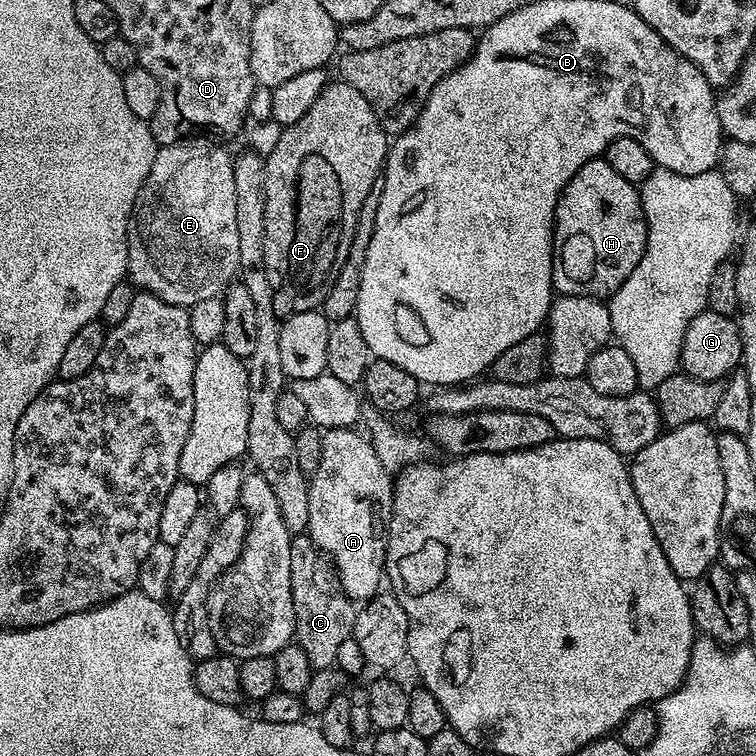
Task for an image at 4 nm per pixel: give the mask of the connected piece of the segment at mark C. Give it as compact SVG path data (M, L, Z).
M293 535L290 546L290 582L296 615L294 640L302 650L306 650L306 658L310 658L310 666L314 670L335 665L342 642L352 636L357 613L353 601L340 589L336 569L329 564L328 557L316 547L316 543L308 535Z

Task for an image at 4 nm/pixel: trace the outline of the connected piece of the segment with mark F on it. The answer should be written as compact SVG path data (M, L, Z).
M328 82L306 114L281 131L278 142L266 153L264 162L264 272L273 285L320 283L323 285L333 275L342 249L346 242L351 241L352 234L356 231L356 219L360 216L360 208L366 202L366 198L373 195L374 189L381 179L389 147L390 137L378 122L374 110L370 110L370 102L366 102L366 98L362 98L362 94L358 94L358 90L354 90L354 86L343 82L337 82L337 84Z

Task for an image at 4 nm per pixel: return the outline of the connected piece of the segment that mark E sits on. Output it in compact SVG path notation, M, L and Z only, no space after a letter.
M184 138L177 143L157 147L156 157L150 166L150 174L146 174L146 178L136 195L136 202L132 205L132 214L128 217L127 279L137 289L152 292L166 302L181 306L191 306L211 296L220 296L225 291L226 286L231 285L237 279L240 270L240 255L238 254L238 198L234 190L233 157L231 155L228 156L226 149L219 148L218 145L211 144L208 140L192 139L196 138Z

